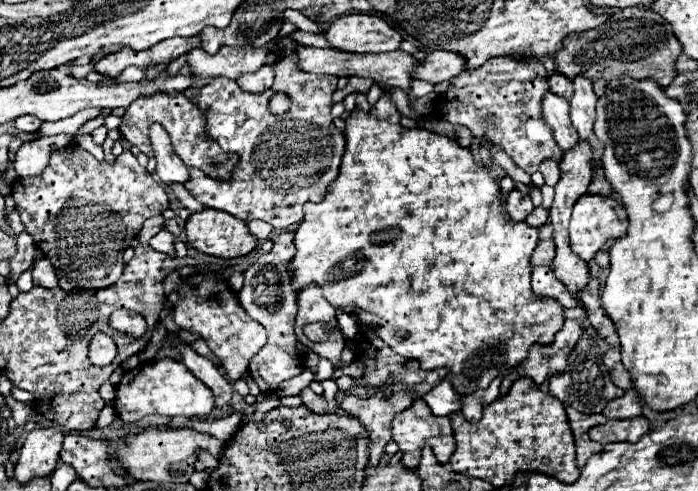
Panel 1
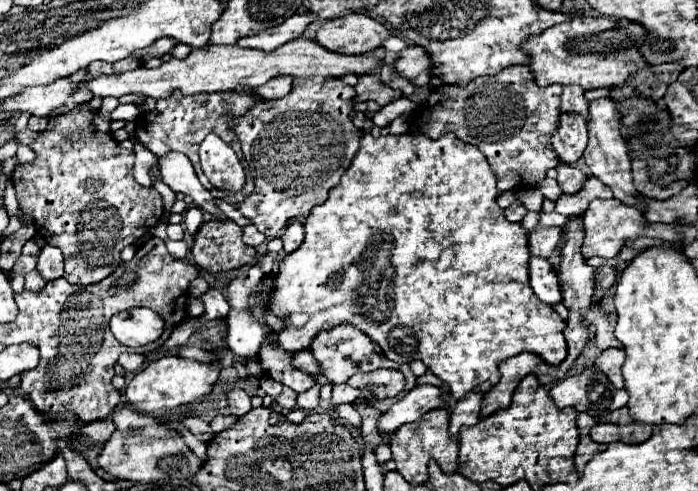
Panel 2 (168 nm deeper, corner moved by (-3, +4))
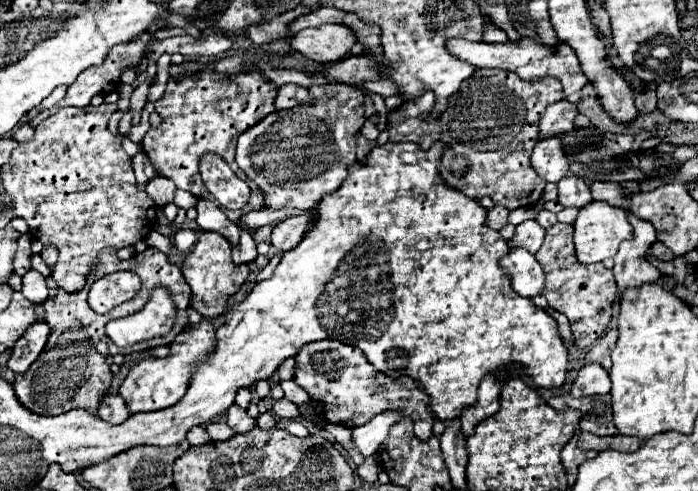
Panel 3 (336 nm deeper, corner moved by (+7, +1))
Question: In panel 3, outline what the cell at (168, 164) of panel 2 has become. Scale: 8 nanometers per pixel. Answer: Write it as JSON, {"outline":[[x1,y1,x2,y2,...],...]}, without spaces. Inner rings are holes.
{"outline":[[197,197,195,209,197,209,197,219,195,221,197,221,197,225,203,231,221,233,231,245,237,245,237,241,239,241,239,227,233,221,229,221,223,211,219,211,215,201]]}

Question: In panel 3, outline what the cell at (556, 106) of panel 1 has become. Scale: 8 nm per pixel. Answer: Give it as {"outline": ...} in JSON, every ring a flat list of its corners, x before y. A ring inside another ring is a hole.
{"outline":[[561,135,537,141,531,155,531,165,545,181,557,183,557,179,563,179,569,173,569,161,561,147]]}

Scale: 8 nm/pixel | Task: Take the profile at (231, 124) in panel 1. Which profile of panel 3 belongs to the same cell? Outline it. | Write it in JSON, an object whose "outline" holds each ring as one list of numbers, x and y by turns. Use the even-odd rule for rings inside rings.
{"outline":[[343,83,313,85,309,87,309,95,313,95,315,103,273,111,261,119,261,123,253,125,249,131,243,131,237,139,235,161,245,163,245,175,257,183,257,187,261,187,267,209,313,209,323,195,333,193,345,181,347,167,355,161,355,133,365,123,365,95,357,87]]}

